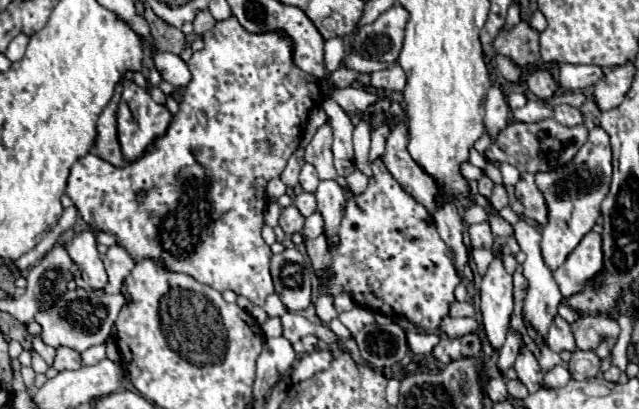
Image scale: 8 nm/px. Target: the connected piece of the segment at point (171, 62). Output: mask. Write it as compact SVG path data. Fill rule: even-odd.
M154 50L154 66L160 72L162 80L170 82L176 88L184 88L192 78L186 62L178 54L172 54L172 52Z

